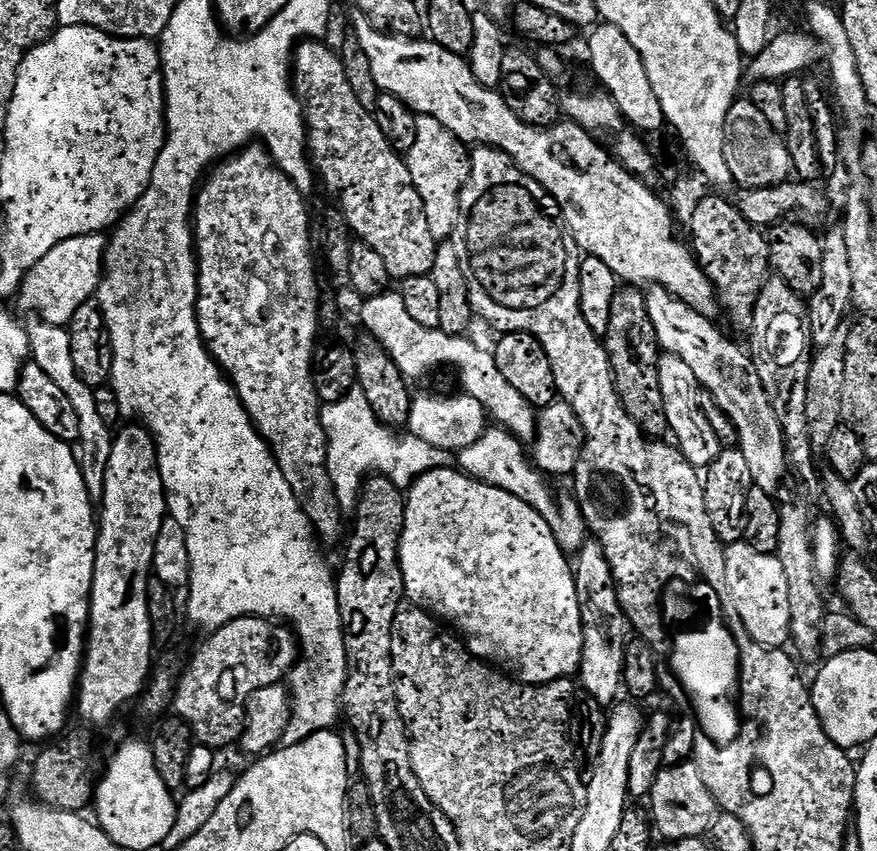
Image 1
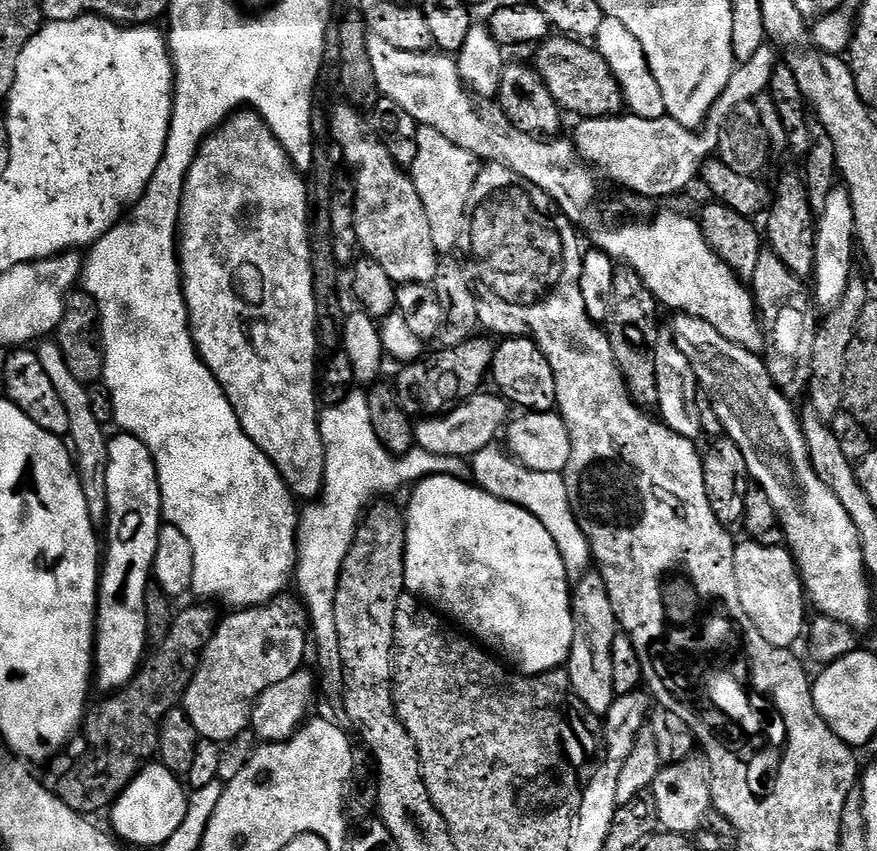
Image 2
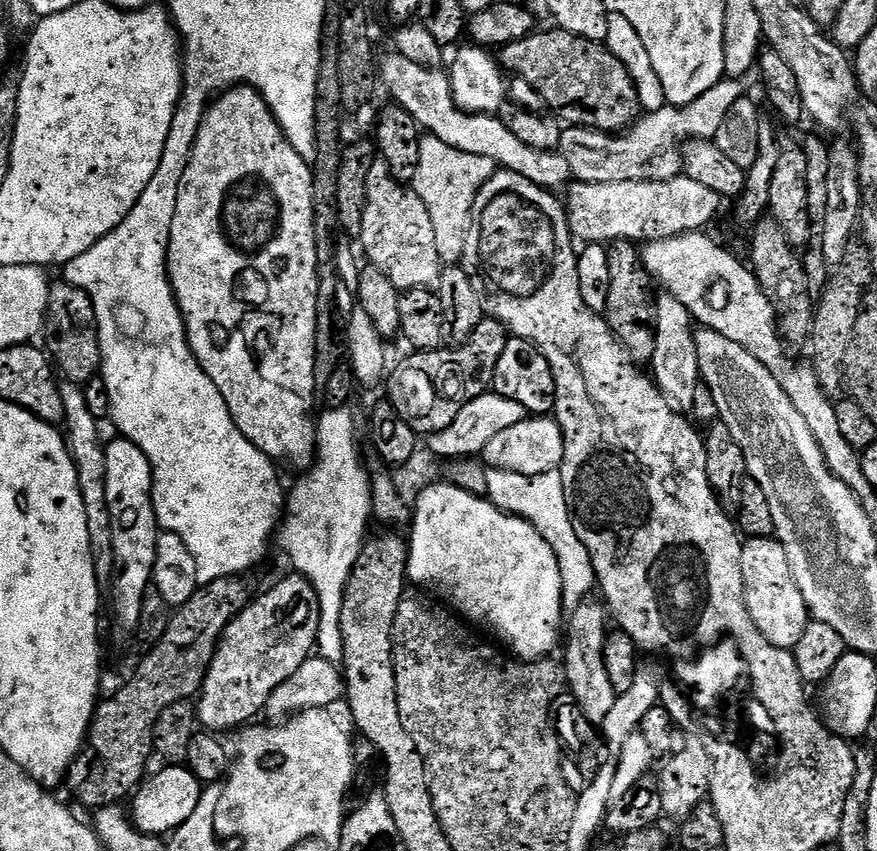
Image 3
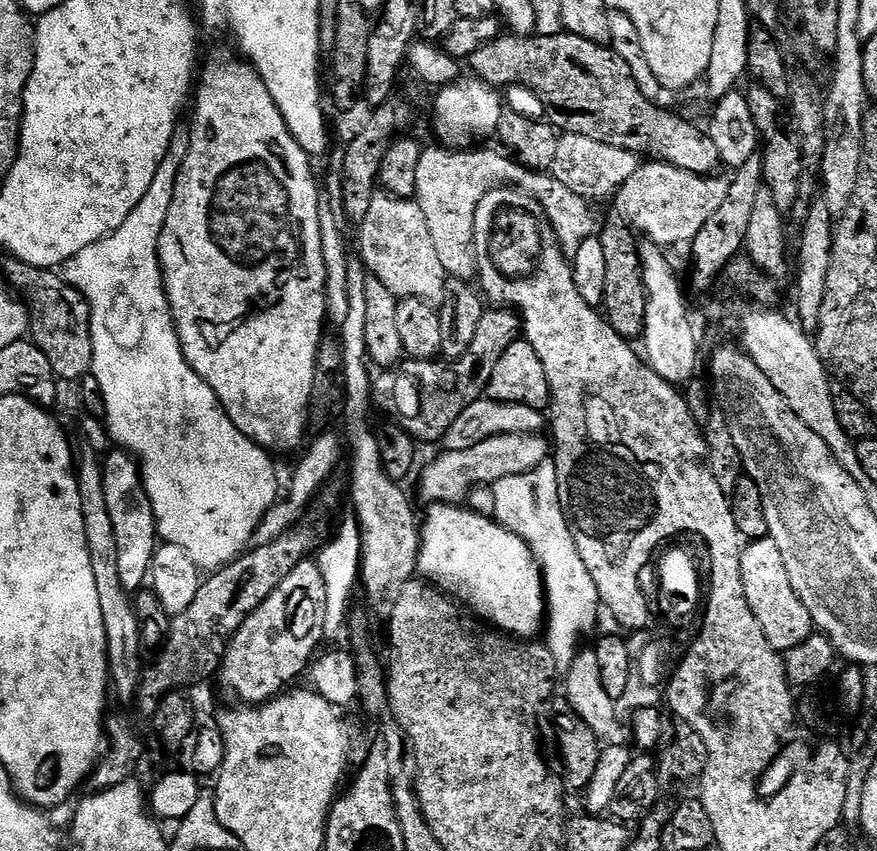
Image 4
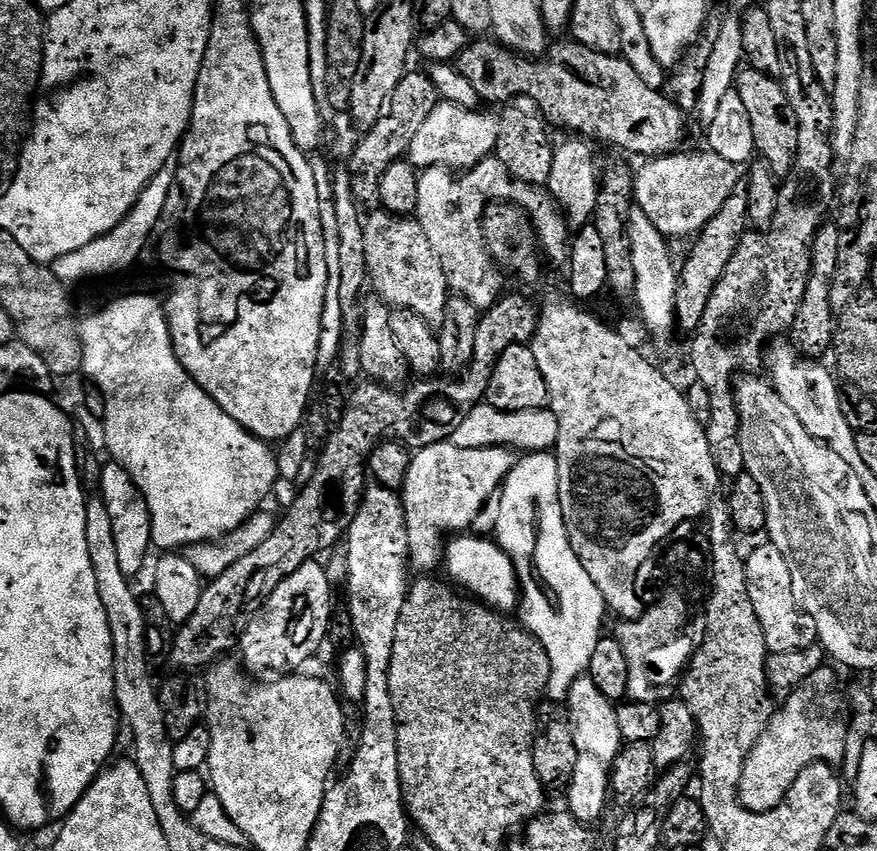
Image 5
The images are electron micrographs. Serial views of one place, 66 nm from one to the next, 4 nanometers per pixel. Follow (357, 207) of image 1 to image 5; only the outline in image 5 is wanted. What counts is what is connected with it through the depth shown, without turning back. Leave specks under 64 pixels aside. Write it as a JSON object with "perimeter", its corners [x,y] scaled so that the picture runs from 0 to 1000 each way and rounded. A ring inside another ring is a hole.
{"perimeter":[[[428,247],[418,250],[415,259],[415,288],[420,309],[422,338],[444,362],[466,362],[472,369],[481,369],[487,381],[501,382],[511,367],[513,340],[486,270],[479,260],[464,254],[452,254],[448,249]]]}

